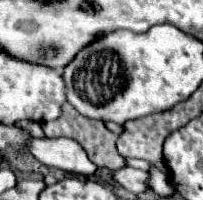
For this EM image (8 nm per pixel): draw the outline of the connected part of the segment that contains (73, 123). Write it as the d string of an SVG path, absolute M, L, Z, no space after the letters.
M63 104L61 116L41 126L47 138L71 138L79 142L87 152L89 160L99 168L107 168L113 172L127 166L125 158L117 152L117 146L115 146L119 136L107 130L103 122L81 118L81 114L73 110L73 106Z

